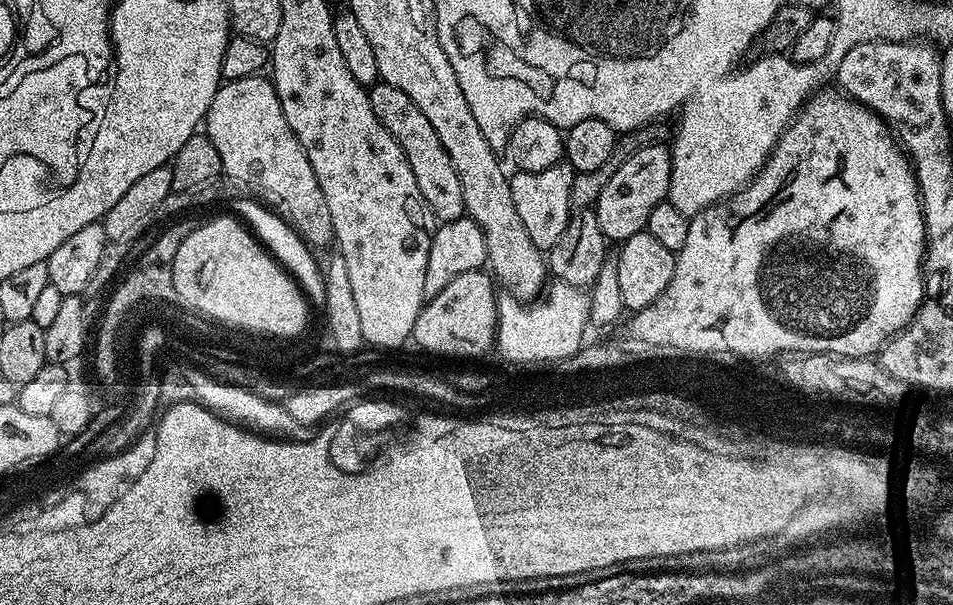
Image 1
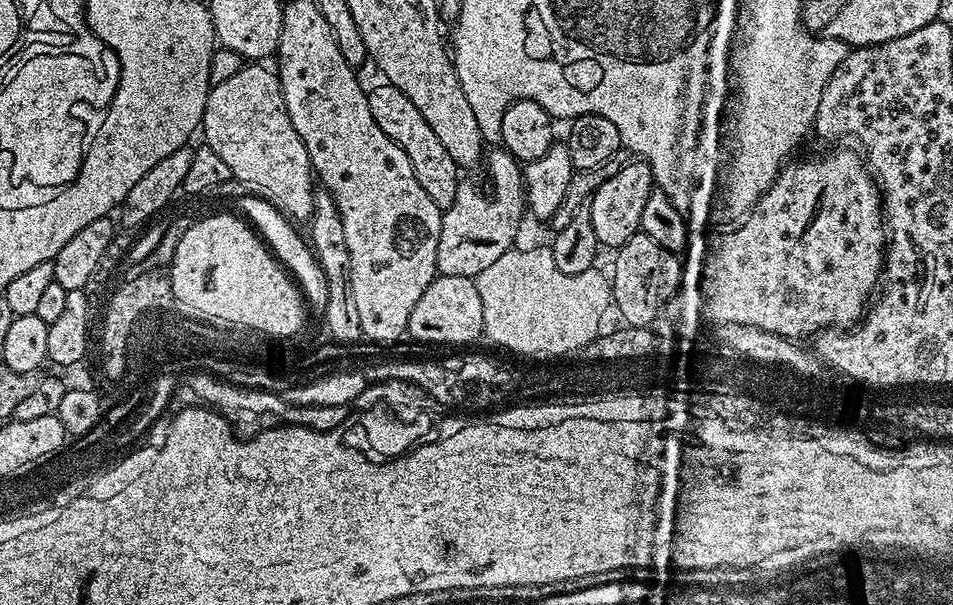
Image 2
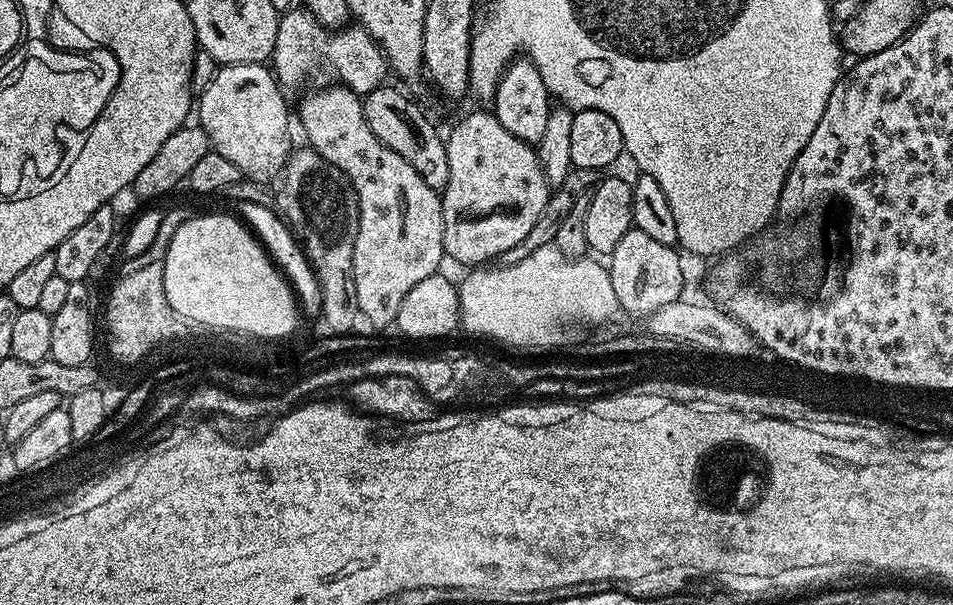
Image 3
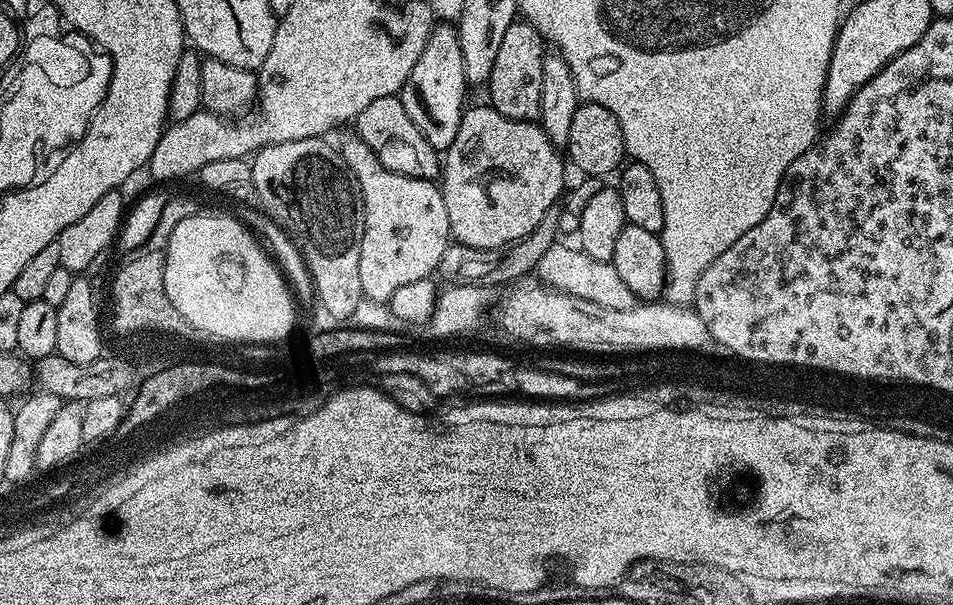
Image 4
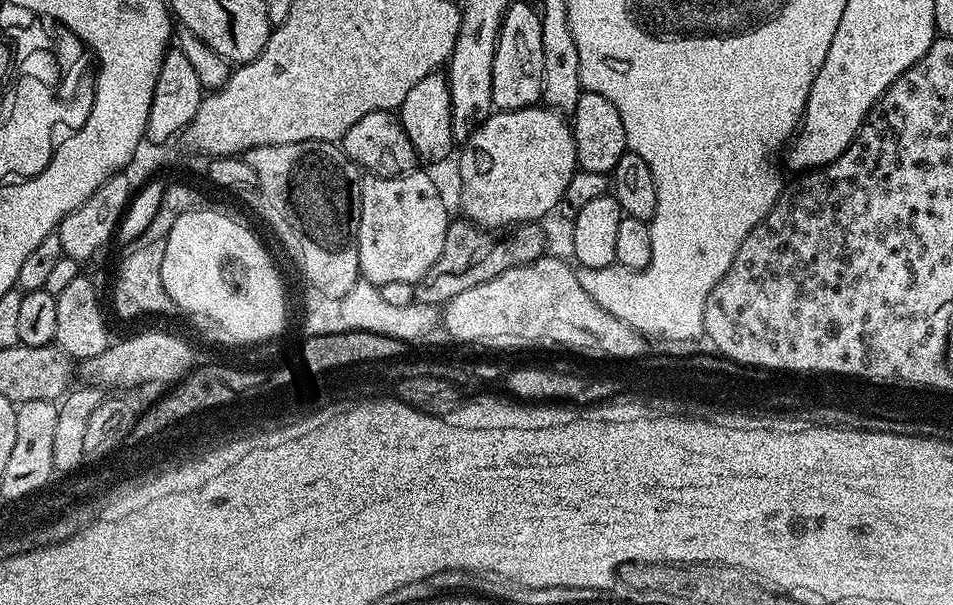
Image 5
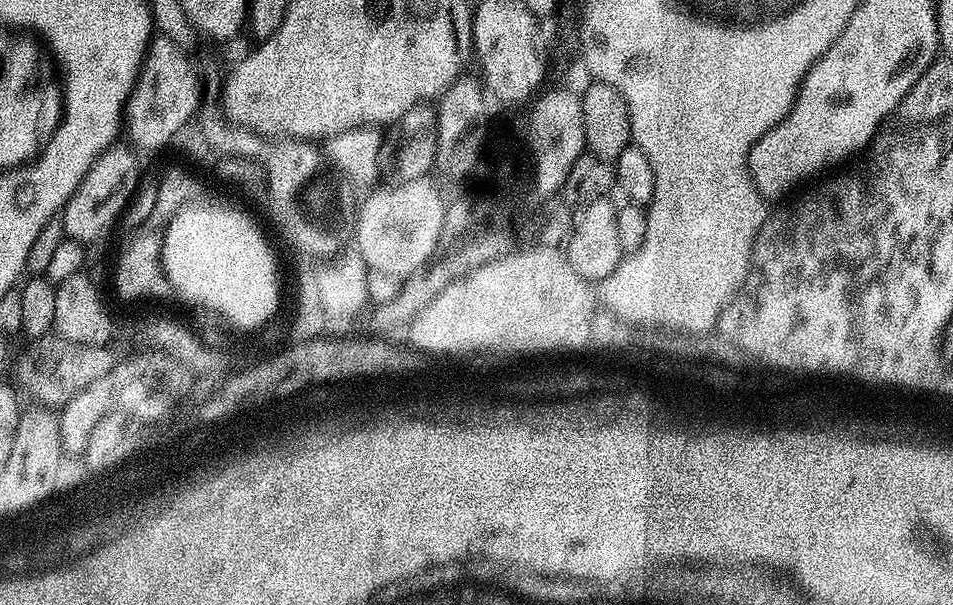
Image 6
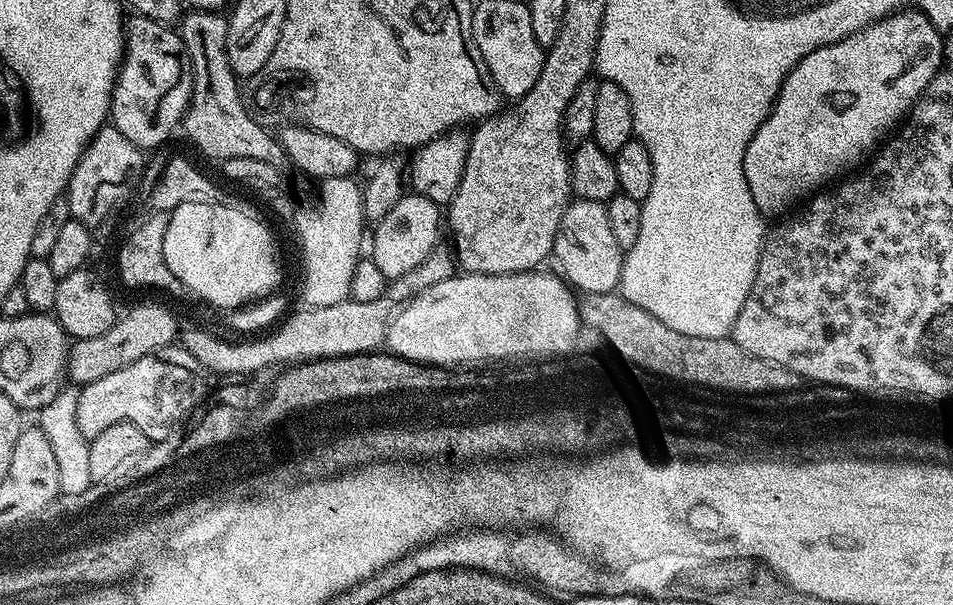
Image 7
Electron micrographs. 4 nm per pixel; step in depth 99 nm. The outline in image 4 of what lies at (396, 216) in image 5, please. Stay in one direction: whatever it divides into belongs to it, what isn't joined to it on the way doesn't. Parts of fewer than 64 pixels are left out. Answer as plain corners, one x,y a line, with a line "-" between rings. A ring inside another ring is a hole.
355,134
349,136
344,145
339,145
338,151
346,166
350,166
354,178
358,178
364,199
364,233
358,254
358,275
362,277
362,290
367,299
388,302
401,286
429,279
439,269
442,254
450,243
444,193
433,181
410,178
394,170
386,170
386,166
378,162
374,150
370,150
366,142
362,142

